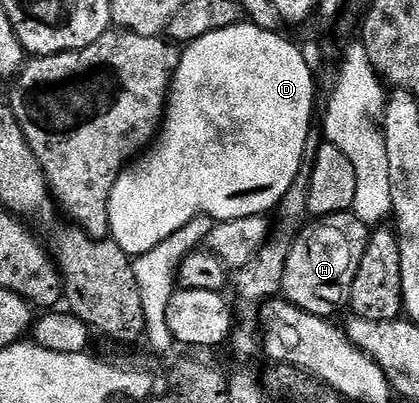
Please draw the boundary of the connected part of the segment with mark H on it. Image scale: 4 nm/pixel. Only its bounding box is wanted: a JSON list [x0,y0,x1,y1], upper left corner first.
[280,211,370,315]

